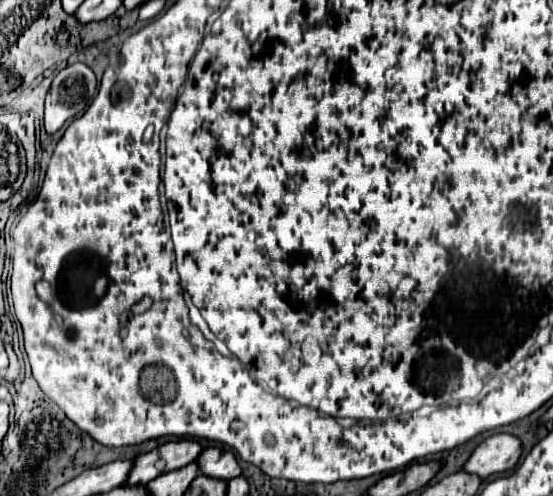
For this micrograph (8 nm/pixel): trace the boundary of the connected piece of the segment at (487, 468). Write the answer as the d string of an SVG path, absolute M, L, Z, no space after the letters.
M495 434L483 440L463 466L463 472L485 480L491 474L505 472L517 464L521 456L521 442L511 434Z

